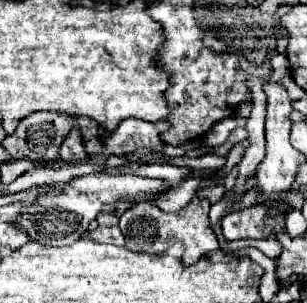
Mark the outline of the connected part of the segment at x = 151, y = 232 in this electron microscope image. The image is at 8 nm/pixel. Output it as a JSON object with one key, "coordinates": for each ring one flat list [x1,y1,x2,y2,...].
{"coordinates":[[193,197,187,207,179,209,175,213,165,213,159,207,155,207,153,203,141,201,133,209,129,209,125,215,119,217,119,229,123,229,127,249,131,249,135,253,161,253,161,251,167,251,169,245,181,241,185,245,183,261,185,261,185,265,191,265,191,263,199,261,203,255,219,249,219,241,209,225,209,207,211,207,211,203,207,199]]}

